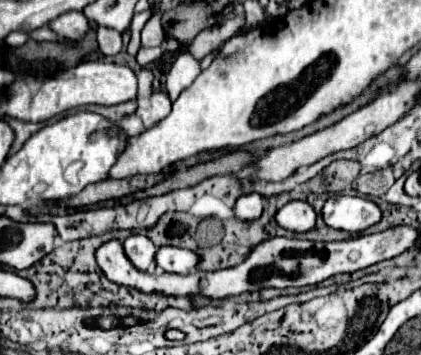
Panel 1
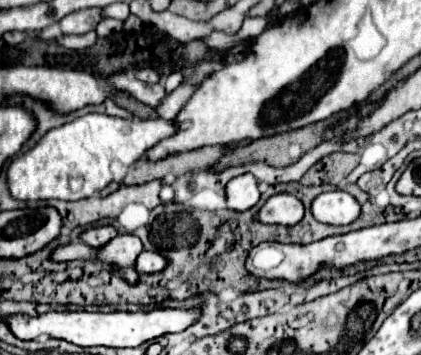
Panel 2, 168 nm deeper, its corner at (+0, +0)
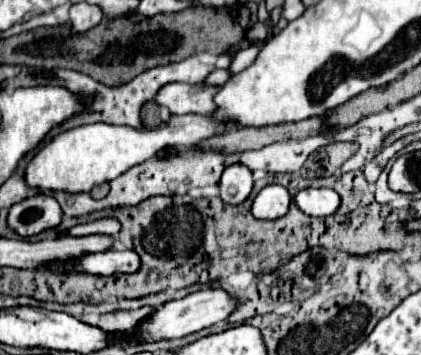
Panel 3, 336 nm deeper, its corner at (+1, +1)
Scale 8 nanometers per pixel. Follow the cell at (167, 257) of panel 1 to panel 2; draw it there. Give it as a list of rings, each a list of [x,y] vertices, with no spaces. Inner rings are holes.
[[[142,252],[136,260],[136,270],[140,274],[152,274],[152,272],[162,272],[166,268],[166,258],[162,254],[154,252]]]

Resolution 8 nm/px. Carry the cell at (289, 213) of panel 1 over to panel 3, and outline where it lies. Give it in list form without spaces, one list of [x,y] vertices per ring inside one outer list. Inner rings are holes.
[[[267,185],[253,199],[251,213],[257,219],[279,219],[287,213],[291,195],[283,185]]]

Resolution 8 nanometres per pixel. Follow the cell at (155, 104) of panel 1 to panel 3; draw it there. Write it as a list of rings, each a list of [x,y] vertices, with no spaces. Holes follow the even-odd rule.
[[[215,69],[215,71],[205,79],[205,83],[207,83],[207,85],[223,85],[225,81],[229,81],[229,77],[231,77],[231,71],[227,71],[227,69]]]

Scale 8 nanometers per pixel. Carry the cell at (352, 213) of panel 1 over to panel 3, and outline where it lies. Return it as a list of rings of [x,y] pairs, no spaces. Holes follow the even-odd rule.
[[[309,187],[309,189],[301,189],[295,195],[295,205],[305,213],[305,215],[313,215],[313,217],[327,217],[333,215],[337,211],[341,203],[341,197],[327,187]]]

